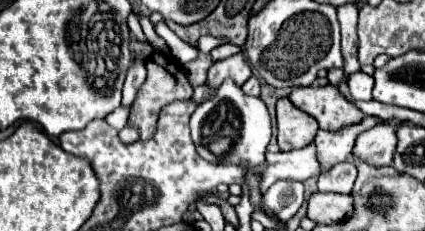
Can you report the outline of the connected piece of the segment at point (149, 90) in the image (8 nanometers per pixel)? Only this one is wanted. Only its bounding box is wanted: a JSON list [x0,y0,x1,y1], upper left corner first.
[128,54,192,140]

